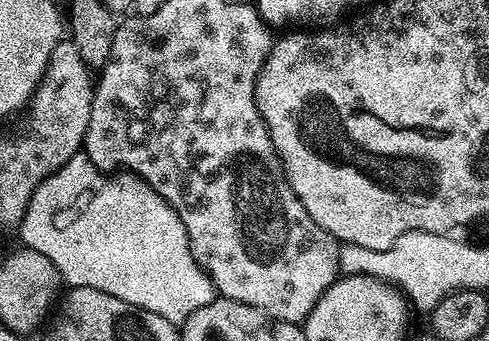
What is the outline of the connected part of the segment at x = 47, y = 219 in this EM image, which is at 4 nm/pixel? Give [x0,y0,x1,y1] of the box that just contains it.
[18,153,218,325]

